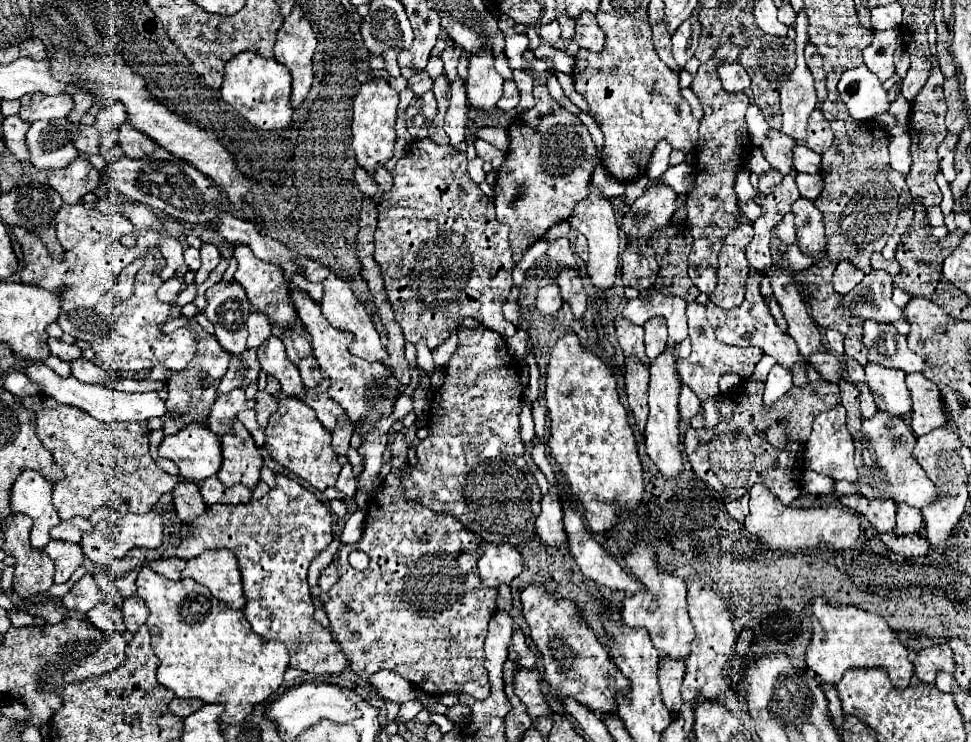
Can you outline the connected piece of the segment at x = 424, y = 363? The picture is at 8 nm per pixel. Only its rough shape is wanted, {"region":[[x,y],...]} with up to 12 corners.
{"region":[[420,339],[416,343],[418,367],[432,371],[432,355],[428,345]]}

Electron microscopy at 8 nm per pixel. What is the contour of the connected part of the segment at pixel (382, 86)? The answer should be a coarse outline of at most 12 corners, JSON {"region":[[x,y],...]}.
{"region":[[366,81],[352,103],[356,163],[394,157],[398,93]]}

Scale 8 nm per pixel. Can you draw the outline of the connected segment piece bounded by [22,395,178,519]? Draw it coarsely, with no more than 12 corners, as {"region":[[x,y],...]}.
{"region":[[26,395],[64,479],[60,519],[114,499],[138,513],[178,479],[148,453],[144,421],[102,423]]}

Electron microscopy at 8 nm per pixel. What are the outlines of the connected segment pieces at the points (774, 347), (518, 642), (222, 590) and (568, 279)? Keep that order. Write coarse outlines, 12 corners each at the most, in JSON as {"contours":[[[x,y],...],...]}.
{"contours":[[[746,283],[736,319],[710,315],[720,343],[760,347],[808,387],[808,363],[778,329],[758,283]],[[520,629],[512,635],[508,659],[518,667],[532,669],[536,657]],[[228,549],[188,559],[182,577],[244,607],[238,561]],[[562,269],[558,287],[570,303],[574,319],[586,311],[582,277],[574,269]]]}

